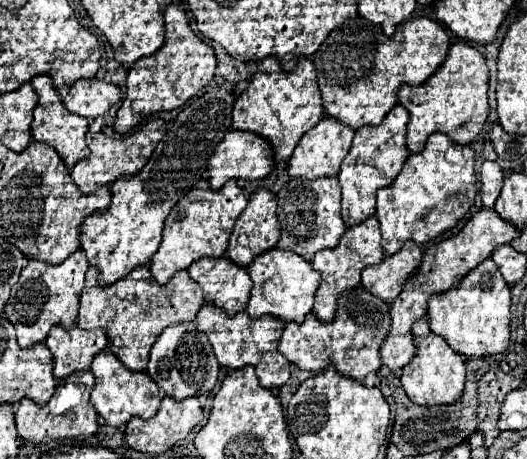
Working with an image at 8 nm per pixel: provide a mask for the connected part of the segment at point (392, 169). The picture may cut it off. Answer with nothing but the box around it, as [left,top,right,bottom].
[339,105,409,227]

